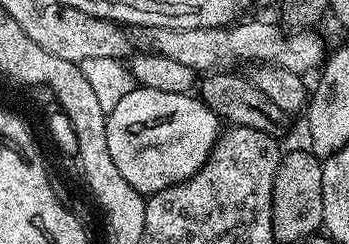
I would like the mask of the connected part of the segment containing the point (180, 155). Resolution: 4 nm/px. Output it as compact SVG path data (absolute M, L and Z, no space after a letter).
M136 86L133 87L130 94L126 94L126 98L122 98L122 102L118 102L118 106L114 106L112 112L107 113L106 119L104 120L104 129L106 130L106 146L114 158L114 166L118 166L118 171L121 172L122 178L126 178L126 182L130 182L130 186L134 186L134 190L151 194L166 190L171 184L181 184L182 181L184 181L184 164L198 164L200 167L204 165L200 160L200 148L214 147L216 139L212 137L212 132L220 135L222 131L222 121L219 116L214 115L195 95L166 94L166 90L150 90L149 88Z

